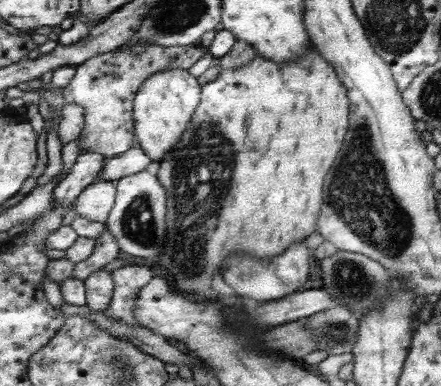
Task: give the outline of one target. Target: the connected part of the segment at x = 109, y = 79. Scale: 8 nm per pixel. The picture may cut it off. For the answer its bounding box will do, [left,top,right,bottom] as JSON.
[62,43,207,162]

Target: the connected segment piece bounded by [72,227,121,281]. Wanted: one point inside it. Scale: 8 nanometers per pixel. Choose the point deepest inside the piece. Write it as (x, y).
(107, 248)

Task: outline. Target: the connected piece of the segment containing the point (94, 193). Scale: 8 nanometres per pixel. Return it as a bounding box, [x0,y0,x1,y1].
[70,180,116,224]

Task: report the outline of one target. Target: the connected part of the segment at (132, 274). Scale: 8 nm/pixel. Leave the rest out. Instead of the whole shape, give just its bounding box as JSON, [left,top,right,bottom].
[102,265,154,325]

